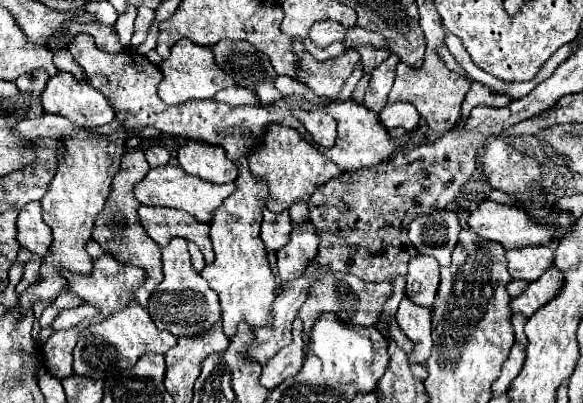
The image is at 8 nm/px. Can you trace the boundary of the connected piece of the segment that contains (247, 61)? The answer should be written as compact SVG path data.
M218 42L212 46L212 52L220 68L236 78L236 84L242 88L254 88L262 106L282 98L274 88L278 74L272 64L254 46L248 46L248 42Z

